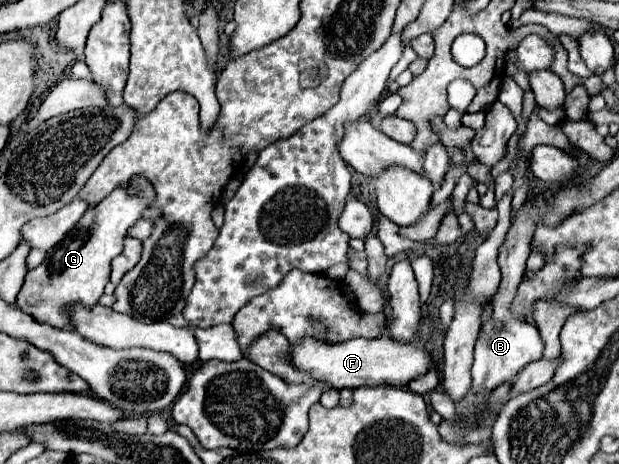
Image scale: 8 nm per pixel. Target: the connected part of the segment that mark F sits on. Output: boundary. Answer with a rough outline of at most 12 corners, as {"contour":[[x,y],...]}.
{"contour":[[387,334],[327,344],[303,338],[291,364],[333,388],[405,386],[425,348]]}

